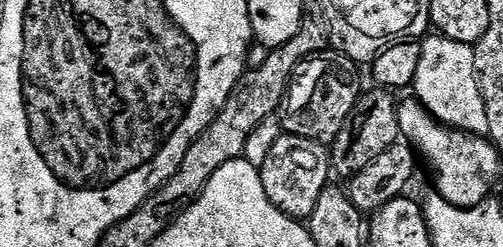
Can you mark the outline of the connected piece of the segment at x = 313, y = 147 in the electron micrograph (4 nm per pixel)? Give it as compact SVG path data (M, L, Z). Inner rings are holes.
M292 133L280 135L259 170L265 195L271 200L273 207L296 219L311 216L321 191L328 188L327 173L329 177L329 157L324 146L318 141L310 141Z

